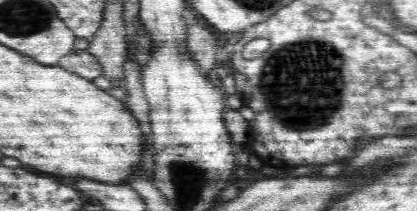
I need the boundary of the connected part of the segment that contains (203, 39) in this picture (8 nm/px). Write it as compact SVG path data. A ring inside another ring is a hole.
M199 22L189 28L189 38L186 41L187 51L189 51L189 55L193 55L195 63L205 72L215 68L217 48L213 46L213 42L215 42L215 36Z

